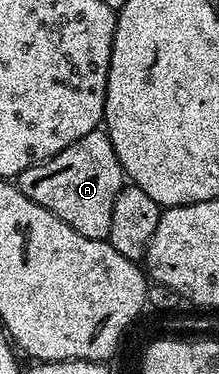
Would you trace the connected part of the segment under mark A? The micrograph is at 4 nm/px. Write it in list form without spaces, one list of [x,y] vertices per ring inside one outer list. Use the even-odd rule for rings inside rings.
[[[103,128],[81,136],[81,140],[69,144],[69,148],[17,175],[18,188],[29,200],[65,220],[65,224],[81,232],[81,236],[101,239],[106,239],[109,232],[113,200],[117,200],[117,192],[124,184],[123,165]]]

